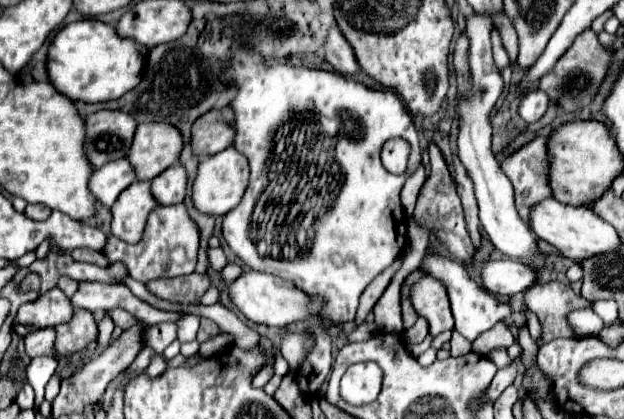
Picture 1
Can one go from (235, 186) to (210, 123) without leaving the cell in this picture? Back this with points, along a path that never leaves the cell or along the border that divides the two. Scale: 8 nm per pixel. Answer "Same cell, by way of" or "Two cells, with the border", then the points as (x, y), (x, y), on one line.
Two cells, with the border (200, 159), (205, 159), (207, 156), (216, 155), (216, 153), (220, 153), (220, 151), (224, 151), (224, 149), (233, 146)

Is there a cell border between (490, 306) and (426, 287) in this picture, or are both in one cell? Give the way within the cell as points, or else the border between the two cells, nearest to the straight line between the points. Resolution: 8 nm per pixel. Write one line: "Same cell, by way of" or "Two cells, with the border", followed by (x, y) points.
Two cells, with the border (427, 274), (444, 285), (451, 305), (452, 315), (454, 316), (455, 330)

